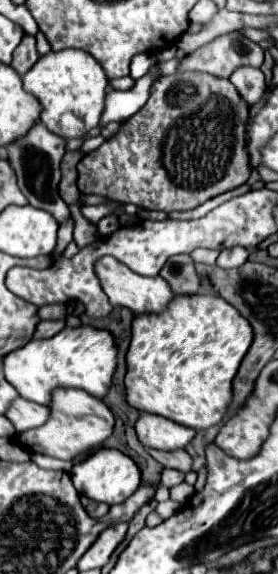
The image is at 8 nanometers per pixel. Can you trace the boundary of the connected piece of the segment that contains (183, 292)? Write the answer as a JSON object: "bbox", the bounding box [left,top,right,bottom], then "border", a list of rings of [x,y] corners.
{"bbox":[160,254,200,296],"border":[[[188,254],[172,256],[164,264],[160,276],[164,280],[168,280],[170,288],[178,296],[190,296],[190,294],[200,292],[200,276],[198,276],[198,272],[194,268],[194,260]]]}

